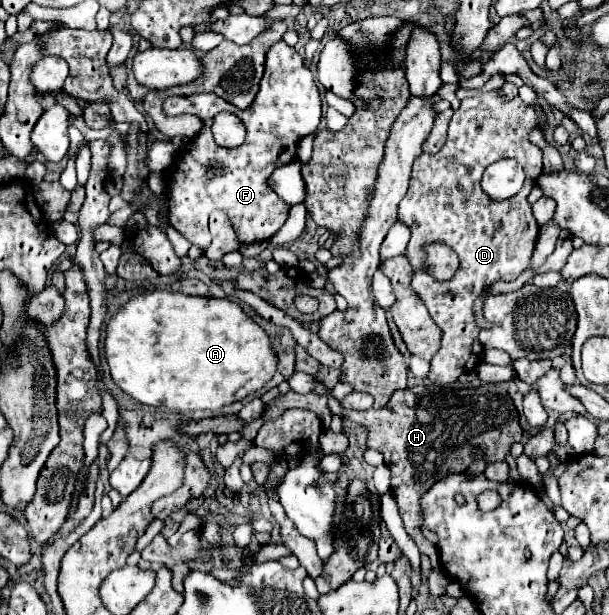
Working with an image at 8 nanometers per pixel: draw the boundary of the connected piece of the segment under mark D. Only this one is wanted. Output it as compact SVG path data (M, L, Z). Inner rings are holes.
M481 91L475 97L463 99L449 123L445 147L435 155L419 155L413 165L409 191L399 203L399 221L411 229L405 255L417 267L413 287L443 333L441 349L435 353L429 373L429 379L439 385L457 381L459 375L473 371L481 361L483 347L477 341L479 327L473 319L473 301L493 281L515 281L529 267L539 225L531 213L527 195L543 171L541 151L529 143L529 131L533 127L537 127L537 115L519 97L503 101L497 91ZM505 157L517 159L527 179L517 195L505 201L493 201L481 189L481 175L485 167ZM435 241L447 243L461 261L455 277L445 283L435 281L421 263L423 247Z

